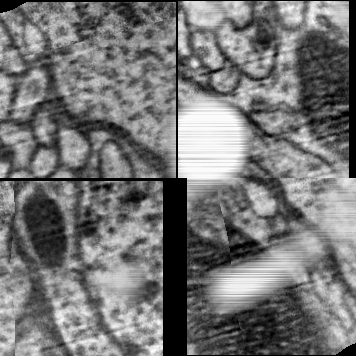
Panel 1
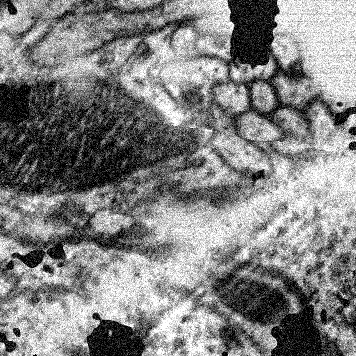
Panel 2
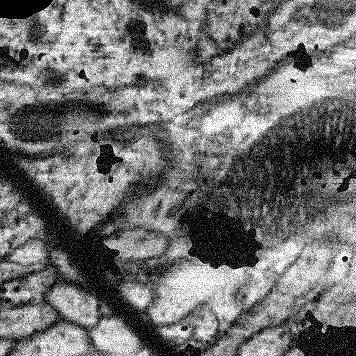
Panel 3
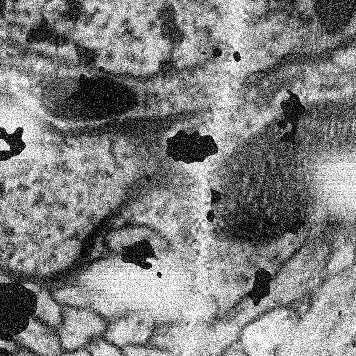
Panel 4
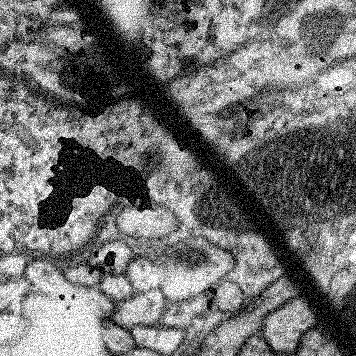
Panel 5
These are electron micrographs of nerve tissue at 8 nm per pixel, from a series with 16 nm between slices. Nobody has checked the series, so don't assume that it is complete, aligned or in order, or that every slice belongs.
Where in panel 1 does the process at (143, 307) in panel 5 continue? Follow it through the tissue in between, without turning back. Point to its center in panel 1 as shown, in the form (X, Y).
(206, 16)

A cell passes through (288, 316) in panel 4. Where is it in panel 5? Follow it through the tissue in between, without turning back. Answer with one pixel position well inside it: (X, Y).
(284, 327)

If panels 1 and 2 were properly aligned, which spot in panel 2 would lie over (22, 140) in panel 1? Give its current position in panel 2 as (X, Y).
(293, 94)

